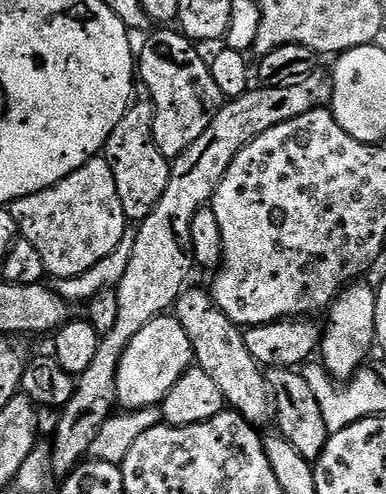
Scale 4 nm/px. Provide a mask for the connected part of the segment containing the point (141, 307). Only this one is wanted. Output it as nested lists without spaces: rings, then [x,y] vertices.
[[[314,72],[292,86],[263,86],[250,88],[237,98],[230,98],[219,113],[207,124],[207,132],[187,148],[178,158],[172,159],[163,200],[155,204],[155,212],[144,218],[136,227],[137,239],[131,252],[131,261],[123,280],[115,287],[119,300],[119,320],[111,332],[101,335],[99,352],[91,359],[87,372],[76,375],[75,389],[66,406],[60,407],[59,428],[51,435],[51,466],[61,476],[68,476],[75,467],[86,461],[95,436],[114,413],[117,406],[117,373],[119,362],[127,352],[127,344],[141,329],[151,324],[161,314],[172,311],[177,297],[186,289],[189,277],[195,271],[191,226],[195,212],[210,205],[227,168],[251,140],[263,136],[287,120],[295,120],[307,112],[324,107],[330,97],[330,79]]]

